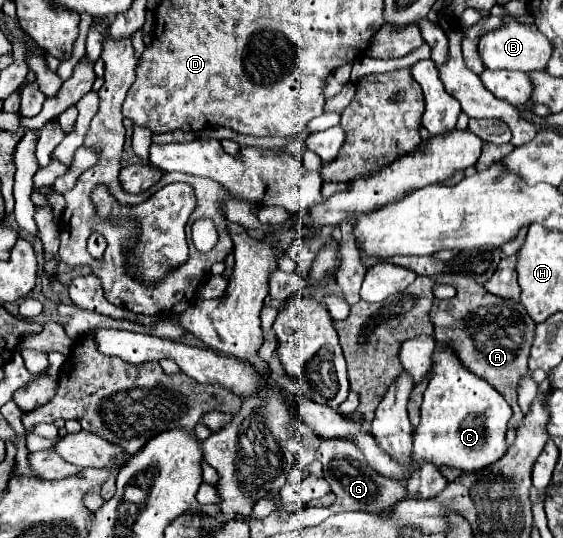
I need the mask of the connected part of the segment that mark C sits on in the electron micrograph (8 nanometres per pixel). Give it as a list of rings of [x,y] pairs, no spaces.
[[[436,343],[432,353],[432,375],[420,415],[420,425],[414,431],[412,471],[422,461],[436,463],[436,467],[456,467],[462,473],[480,471],[504,455],[506,423],[512,417],[510,405],[488,381],[466,369],[448,345]]]

